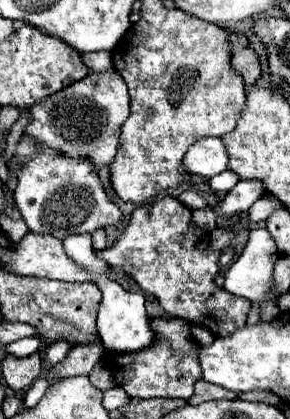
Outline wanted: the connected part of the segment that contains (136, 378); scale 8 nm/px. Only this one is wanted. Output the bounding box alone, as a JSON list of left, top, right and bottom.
[103,319,203,399]

